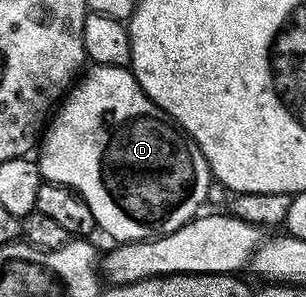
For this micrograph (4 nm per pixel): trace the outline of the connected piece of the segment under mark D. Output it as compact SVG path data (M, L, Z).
M92 66L78 80L77 85L72 86L66 92L65 98L58 104L57 110L50 116L49 122L41 136L41 142L37 147L37 162L39 173L44 180L49 183L63 183L67 187L73 188L93 209L95 226L101 232L104 231L109 238L115 239L116 244L136 243L148 237L158 237L168 235L177 229L184 227L189 220L196 218L200 214L203 202L207 199L207 194L211 191L213 176L201 149L191 140L190 135L179 126L175 120L169 118L160 107L141 89L141 85L135 80L134 75L126 67L96 67Z

